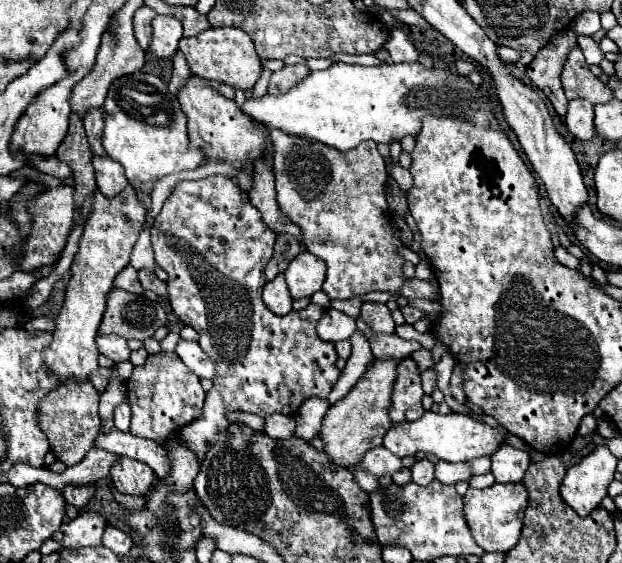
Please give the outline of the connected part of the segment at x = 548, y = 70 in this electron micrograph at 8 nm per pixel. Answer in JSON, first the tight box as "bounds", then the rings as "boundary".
{"bounds":[526,29,576,117],"boundary":[[[566,29],[554,35],[548,47],[538,51],[532,63],[526,67],[526,75],[530,77],[532,85],[544,91],[544,95],[554,105],[554,111],[558,113],[558,117],[564,117],[568,109],[568,99],[560,83],[560,73],[562,73],[566,55],[574,45],[576,45],[576,33],[572,29]]]}

